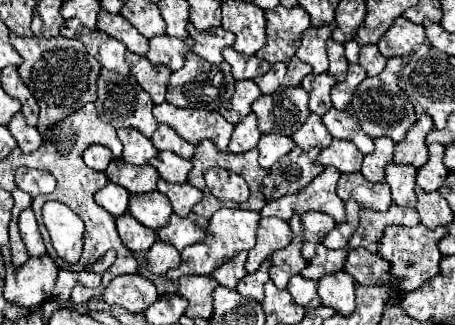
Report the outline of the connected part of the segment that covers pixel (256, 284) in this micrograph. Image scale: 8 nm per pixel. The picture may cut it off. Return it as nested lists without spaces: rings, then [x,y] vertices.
[[[266,259],[260,269],[256,273],[248,273],[240,285],[236,287],[236,291],[248,299],[254,299],[254,301],[262,301],[264,299],[264,283],[270,279],[268,277],[268,269],[270,269],[270,261]]]

